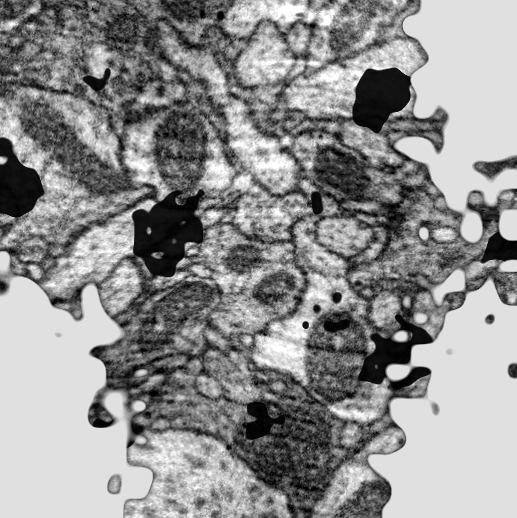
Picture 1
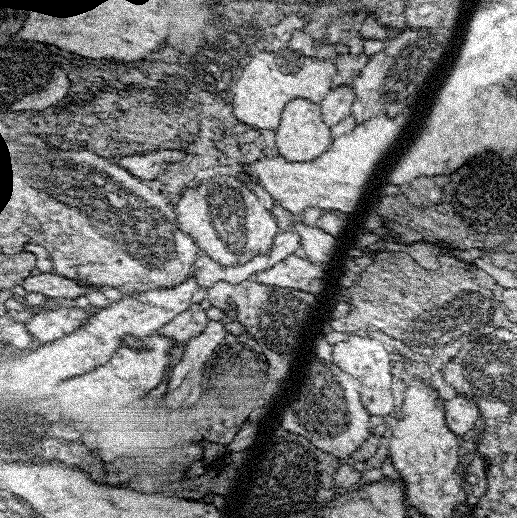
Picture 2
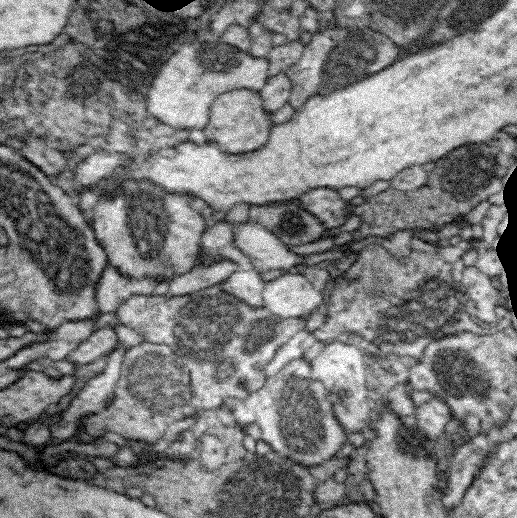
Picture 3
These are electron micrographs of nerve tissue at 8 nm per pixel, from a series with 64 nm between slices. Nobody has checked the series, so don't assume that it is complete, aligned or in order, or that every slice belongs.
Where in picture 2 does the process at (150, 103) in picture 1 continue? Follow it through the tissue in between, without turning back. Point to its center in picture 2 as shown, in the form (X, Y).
(145, 166)

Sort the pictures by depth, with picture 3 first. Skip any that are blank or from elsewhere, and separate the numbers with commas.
3, 2, 1

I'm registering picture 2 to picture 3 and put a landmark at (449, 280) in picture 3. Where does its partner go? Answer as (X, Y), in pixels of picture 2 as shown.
(489, 294)

